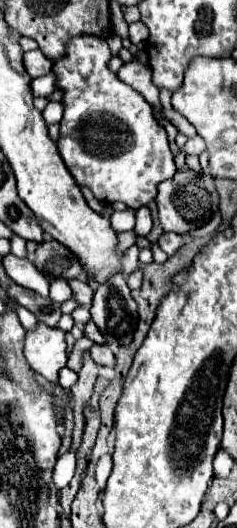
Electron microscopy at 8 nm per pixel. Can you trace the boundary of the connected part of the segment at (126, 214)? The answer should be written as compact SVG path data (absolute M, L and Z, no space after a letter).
M124 210L124 212L114 212L110 216L110 222L112 222L112 228L116 232L128 232L134 228L134 222L136 222L136 212L134 210Z

